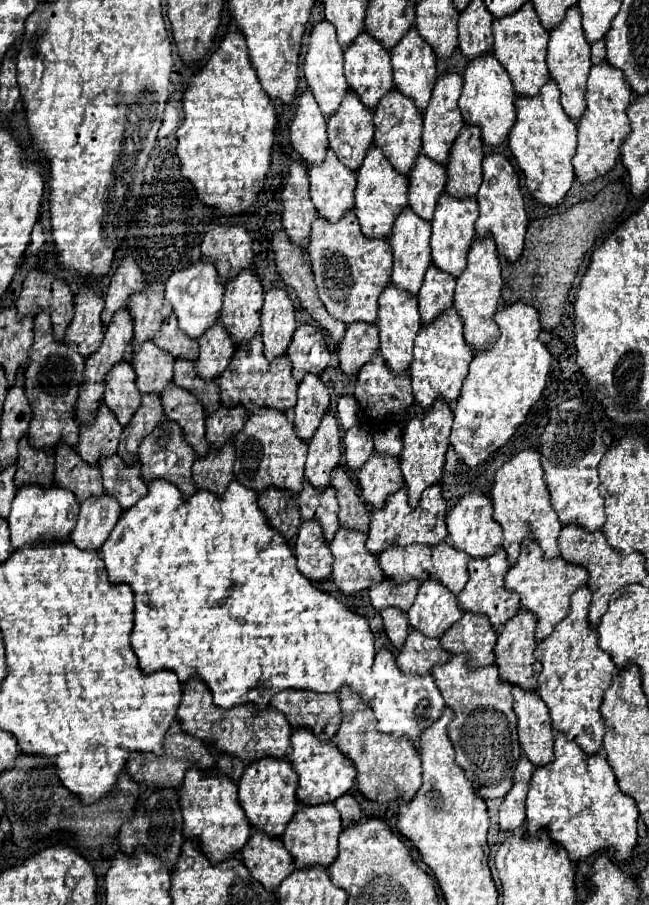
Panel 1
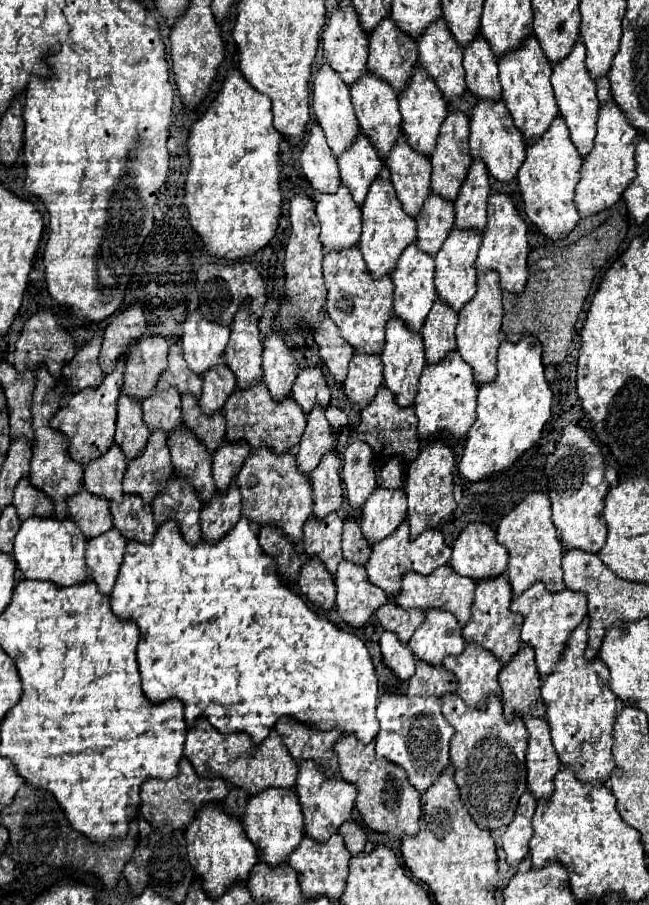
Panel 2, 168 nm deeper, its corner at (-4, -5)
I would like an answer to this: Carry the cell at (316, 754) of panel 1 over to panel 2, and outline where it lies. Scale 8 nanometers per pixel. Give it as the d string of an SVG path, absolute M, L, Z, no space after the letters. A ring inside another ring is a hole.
M306 760L304 764L300 764L300 772L298 772L294 790L298 794L298 800L300 800L300 806L304 812L306 834L310 838L316 838L316 842L328 840L352 816L356 788L344 780L328 780L324 770L318 764L314 764L312 760Z

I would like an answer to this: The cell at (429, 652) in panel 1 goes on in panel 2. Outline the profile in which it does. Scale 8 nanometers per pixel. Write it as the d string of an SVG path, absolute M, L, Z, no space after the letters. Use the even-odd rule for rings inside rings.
M416 662L416 674L408 680L408 696L436 696L456 692L456 678L446 668L436 668L426 662Z

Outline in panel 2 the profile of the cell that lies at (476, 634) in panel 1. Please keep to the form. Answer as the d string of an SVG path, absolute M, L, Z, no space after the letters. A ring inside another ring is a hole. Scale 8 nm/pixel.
M466 644L460 656L448 656L444 660L444 668L448 668L456 676L456 694L470 708L484 710L488 696L502 696L498 686L498 674L502 666L490 652L486 652L478 644Z

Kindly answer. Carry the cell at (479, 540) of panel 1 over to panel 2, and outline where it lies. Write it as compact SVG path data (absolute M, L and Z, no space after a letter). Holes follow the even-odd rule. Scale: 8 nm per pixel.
M482 522L468 524L456 538L450 566L472 580L488 580L506 572L508 552L498 544L496 534Z

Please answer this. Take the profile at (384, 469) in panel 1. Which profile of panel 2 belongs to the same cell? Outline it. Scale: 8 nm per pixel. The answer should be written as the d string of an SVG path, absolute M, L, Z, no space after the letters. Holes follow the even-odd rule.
M376 488L362 508L360 528L368 544L390 536L406 518L406 494L402 490Z

